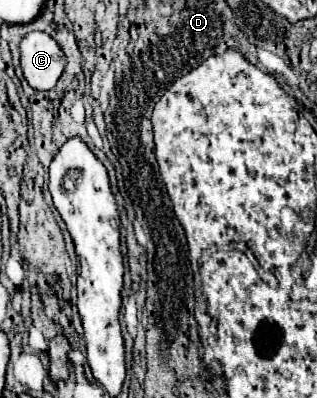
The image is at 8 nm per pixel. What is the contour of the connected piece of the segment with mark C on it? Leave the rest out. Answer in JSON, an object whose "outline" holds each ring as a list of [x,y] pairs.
{"outline":[[[29,32],[21,44],[21,72],[33,90],[51,90],[65,68],[59,44],[45,32]]]}

